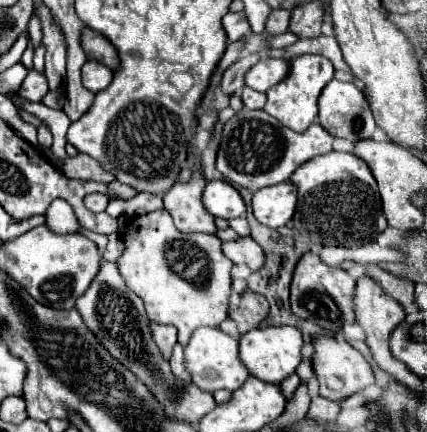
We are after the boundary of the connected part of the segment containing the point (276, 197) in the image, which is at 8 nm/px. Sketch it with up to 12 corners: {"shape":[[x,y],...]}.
{"shape":[[291,182],[253,194],[261,224],[281,228],[291,220],[297,190]]}

